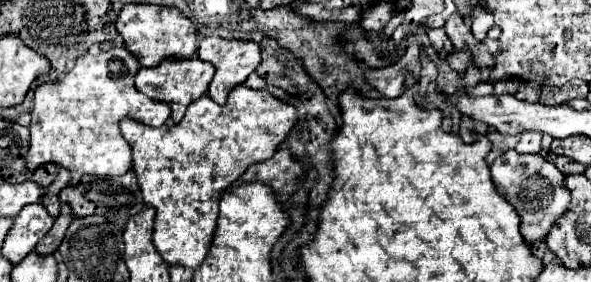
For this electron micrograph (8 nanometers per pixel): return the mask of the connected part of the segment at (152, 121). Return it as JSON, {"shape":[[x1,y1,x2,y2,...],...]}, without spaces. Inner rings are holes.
{"shape":[[109,48,97,56,85,54,77,58,73,70,63,80,41,84,35,90,35,106,31,120,31,146,27,152,27,168,37,170,43,164,61,164,79,182,83,174,121,176,133,170,131,148,119,132,123,118,133,118,149,126,163,126,171,114,169,106,141,94,133,78,141,64,127,48]]}

